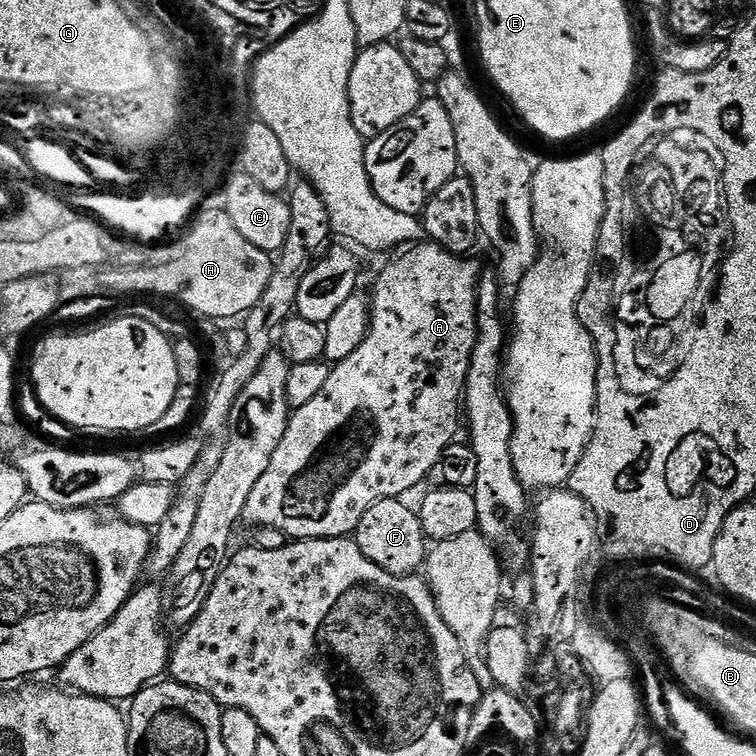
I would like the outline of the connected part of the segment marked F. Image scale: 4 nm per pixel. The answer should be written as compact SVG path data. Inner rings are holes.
M403 499L374 502L366 514L362 514L362 522L358 522L354 533L356 545L382 570L395 576L410 576L419 573L425 567L425 559L429 553L424 527L415 507L407 508Z

